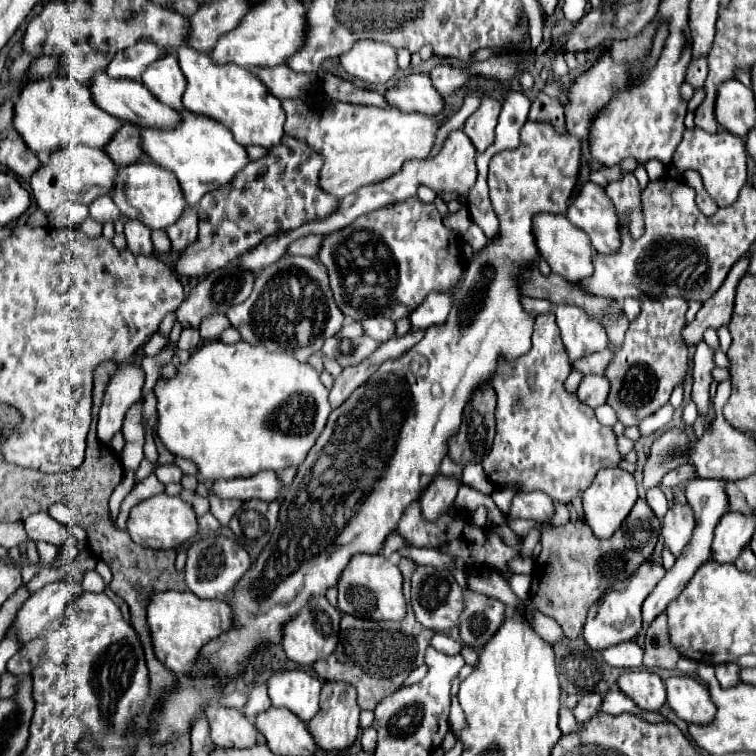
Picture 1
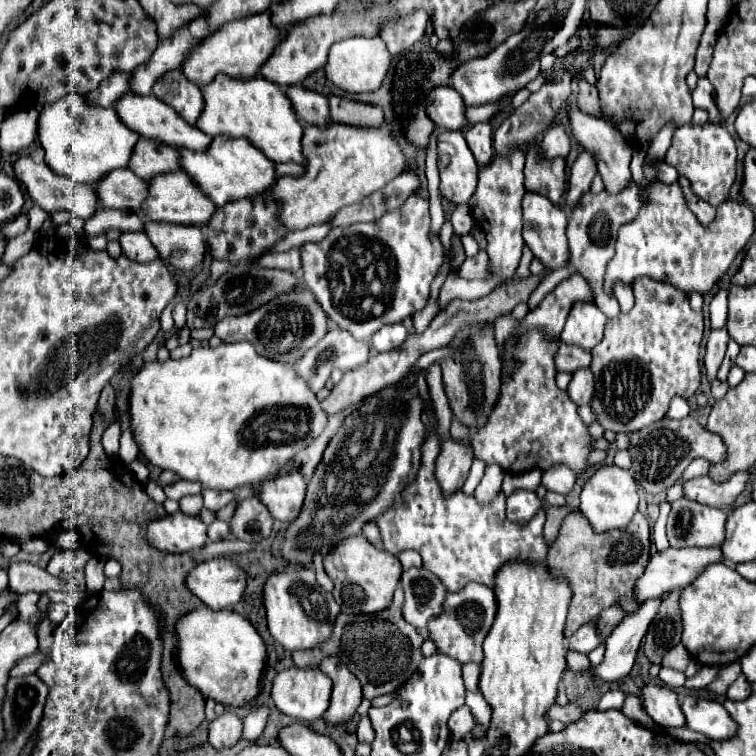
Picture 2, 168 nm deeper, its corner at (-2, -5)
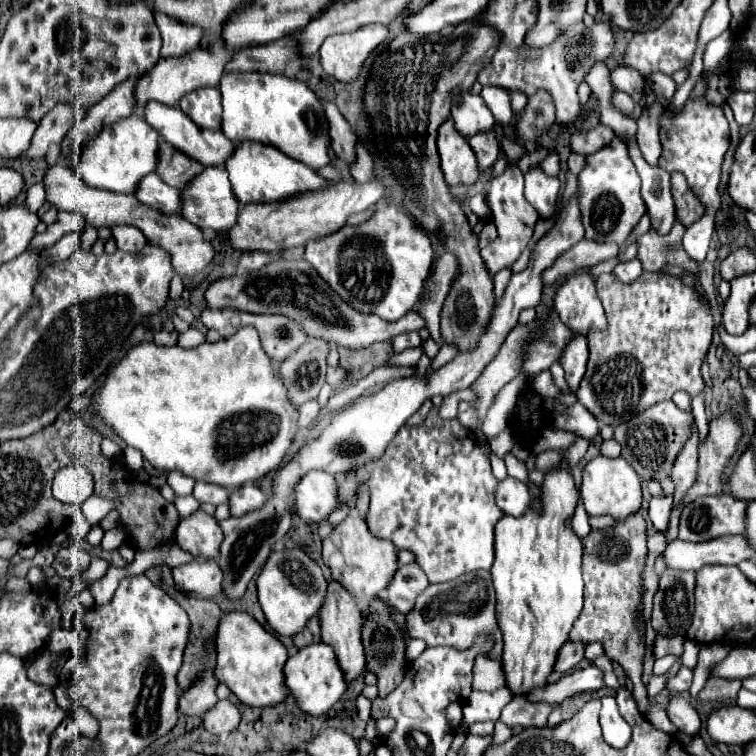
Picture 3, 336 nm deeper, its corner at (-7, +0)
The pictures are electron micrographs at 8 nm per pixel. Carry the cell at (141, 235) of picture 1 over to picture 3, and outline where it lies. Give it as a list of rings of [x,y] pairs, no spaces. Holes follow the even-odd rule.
[[[114,225],[114,227],[110,227],[110,233],[112,233],[116,247],[120,251],[136,253],[136,251],[142,249],[142,243],[146,243],[140,229],[134,229],[134,227],[128,227],[128,225]]]

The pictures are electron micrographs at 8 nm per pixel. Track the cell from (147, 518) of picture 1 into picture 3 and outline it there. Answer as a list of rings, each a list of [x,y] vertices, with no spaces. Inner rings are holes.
[[[196,511],[182,519],[176,529],[176,543],[194,557],[218,559],[222,537],[218,521],[204,511]]]

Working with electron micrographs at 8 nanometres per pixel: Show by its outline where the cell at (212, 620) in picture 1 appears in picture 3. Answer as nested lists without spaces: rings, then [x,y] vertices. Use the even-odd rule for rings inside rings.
[[[226,611],[220,617],[216,631],[218,667],[216,677],[226,683],[230,691],[250,707],[274,707],[282,703],[290,693],[284,685],[284,663],[288,659],[286,647],[268,633],[252,615],[242,611]]]

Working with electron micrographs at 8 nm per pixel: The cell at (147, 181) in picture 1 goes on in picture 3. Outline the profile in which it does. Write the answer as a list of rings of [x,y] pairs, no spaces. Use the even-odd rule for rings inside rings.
[[[222,165],[206,167],[194,181],[190,181],[182,189],[182,199],[184,199],[184,205],[182,205],[184,219],[198,225],[200,229],[214,229],[216,233],[224,233],[232,225],[236,225],[240,203],[236,201],[236,195],[232,195],[228,171]]]

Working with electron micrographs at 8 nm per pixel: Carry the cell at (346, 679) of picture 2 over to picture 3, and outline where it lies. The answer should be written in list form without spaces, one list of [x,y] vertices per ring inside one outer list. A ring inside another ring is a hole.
[[[330,579],[328,581],[328,597],[326,597],[324,605],[320,607],[318,615],[320,615],[320,627],[322,627],[322,641],[334,647],[338,663],[346,673],[346,681],[350,683],[352,679],[356,679],[366,669],[364,645],[360,641],[360,629],[362,629],[360,607],[356,605],[354,597],[338,581]]]

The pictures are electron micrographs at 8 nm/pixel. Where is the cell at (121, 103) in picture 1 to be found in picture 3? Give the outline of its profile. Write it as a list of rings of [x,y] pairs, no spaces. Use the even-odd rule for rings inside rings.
[[[152,101],[152,103],[146,105],[146,111],[144,111],[144,113],[146,113],[146,115],[144,115],[146,121],[148,121],[152,127],[158,129],[158,133],[162,135],[164,141],[168,141],[170,145],[174,145],[176,149],[184,151],[188,157],[196,159],[198,163],[202,163],[202,165],[206,165],[206,167],[208,167],[208,165],[224,165],[226,159],[228,159],[228,157],[234,153],[234,149],[236,149],[236,145],[234,145],[228,137],[224,137],[222,131],[200,129],[200,127],[194,125],[194,121],[192,121],[188,115],[184,115],[182,109],[178,109],[178,107],[168,107],[168,105],[160,105],[160,103]]]

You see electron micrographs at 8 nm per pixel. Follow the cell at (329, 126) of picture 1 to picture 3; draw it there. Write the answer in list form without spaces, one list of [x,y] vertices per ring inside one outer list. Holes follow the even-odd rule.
[[[374,177],[364,185],[350,185],[346,181],[336,181],[330,189],[322,189],[318,193],[302,195],[294,199],[290,207],[278,207],[276,203],[268,205],[244,205],[240,211],[240,221],[226,231],[226,239],[234,249],[242,251],[266,251],[266,253],[284,253],[294,247],[304,247],[312,239],[326,237],[328,233],[336,233],[342,229],[350,215],[362,213],[374,203],[378,203],[384,195],[384,189]]]

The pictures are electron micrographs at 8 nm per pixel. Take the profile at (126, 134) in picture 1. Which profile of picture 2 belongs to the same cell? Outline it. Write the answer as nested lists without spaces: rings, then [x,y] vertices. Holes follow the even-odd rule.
[[[141,136],[127,168],[131,168],[139,178],[149,180],[155,174],[179,170],[179,154],[169,144]]]

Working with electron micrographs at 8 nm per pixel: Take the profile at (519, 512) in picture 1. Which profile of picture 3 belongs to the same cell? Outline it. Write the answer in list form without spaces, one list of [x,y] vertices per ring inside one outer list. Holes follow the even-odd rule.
[[[506,477],[496,487],[496,505],[508,515],[518,517],[518,515],[526,513],[526,509],[530,507],[530,501],[532,501],[532,497],[528,493],[526,483],[522,483],[518,479]]]

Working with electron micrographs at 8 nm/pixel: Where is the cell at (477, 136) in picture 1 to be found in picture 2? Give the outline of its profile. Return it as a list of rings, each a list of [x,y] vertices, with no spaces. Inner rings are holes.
[[[479,122],[473,128],[469,128],[465,134],[465,140],[479,166],[489,164],[495,154],[495,146],[493,146],[491,138],[493,138],[493,128],[489,122]]]

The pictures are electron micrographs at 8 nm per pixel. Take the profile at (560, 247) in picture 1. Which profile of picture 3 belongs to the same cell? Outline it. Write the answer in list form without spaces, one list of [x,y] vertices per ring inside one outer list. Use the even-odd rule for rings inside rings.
[[[538,165],[528,169],[526,177],[526,199],[534,205],[542,219],[548,219],[556,213],[556,201],[560,191],[558,177],[548,177]]]

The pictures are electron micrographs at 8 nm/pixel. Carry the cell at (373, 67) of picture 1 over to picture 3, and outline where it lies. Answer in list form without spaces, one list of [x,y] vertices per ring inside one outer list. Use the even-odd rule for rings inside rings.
[[[376,23],[364,25],[352,33],[332,35],[320,47],[322,69],[338,81],[352,81],[370,51],[386,41],[386,37],[388,29]]]

